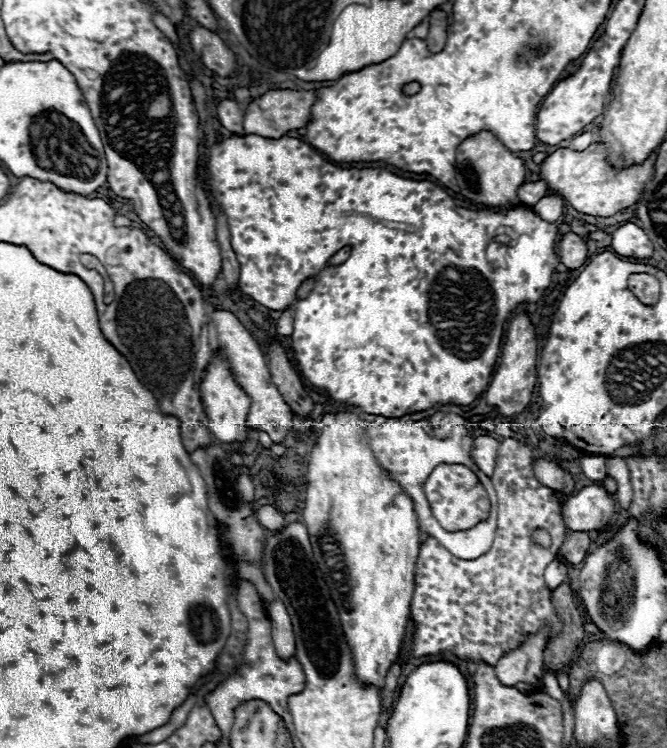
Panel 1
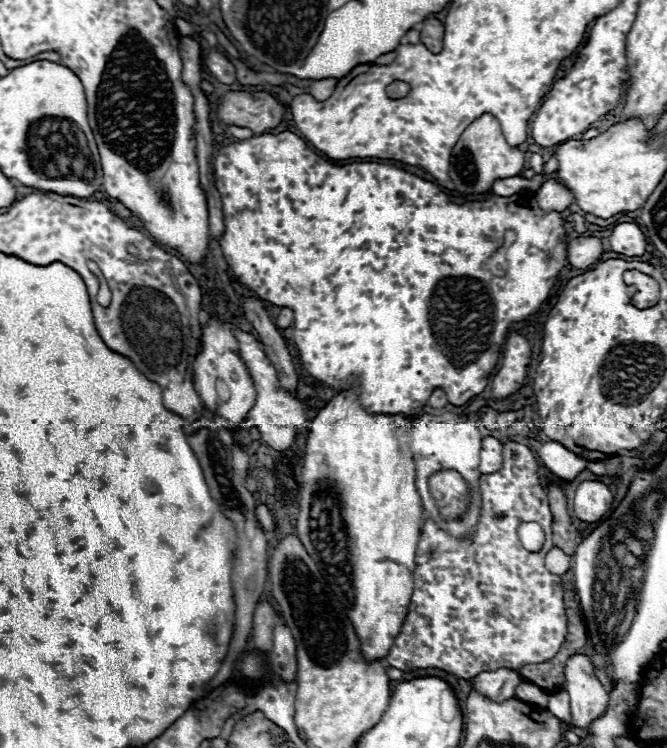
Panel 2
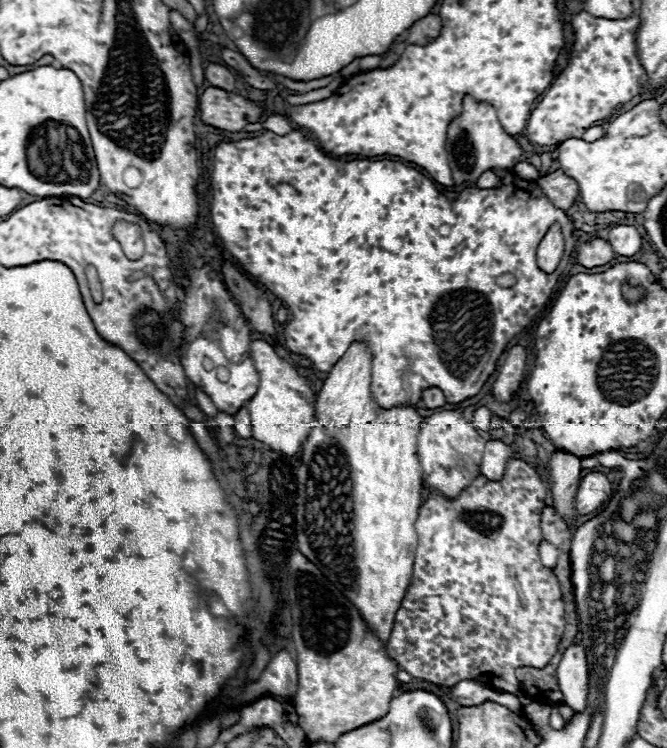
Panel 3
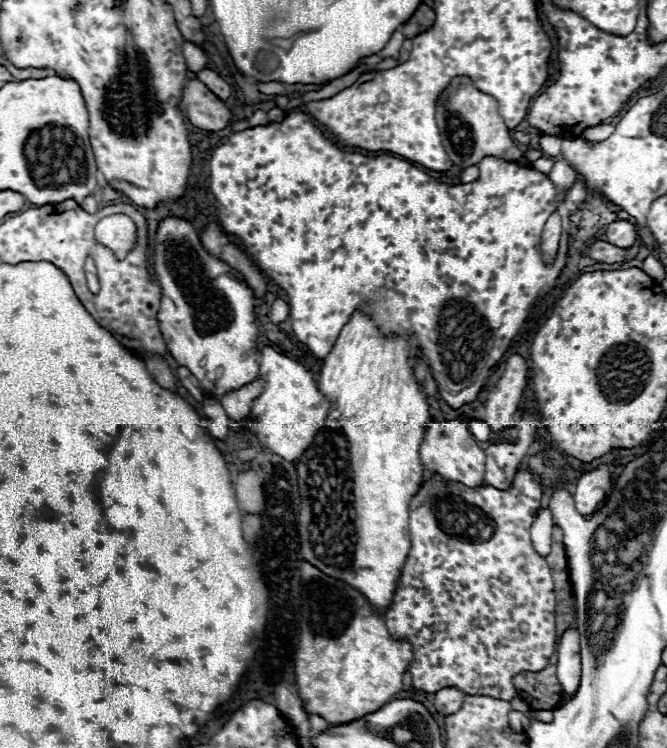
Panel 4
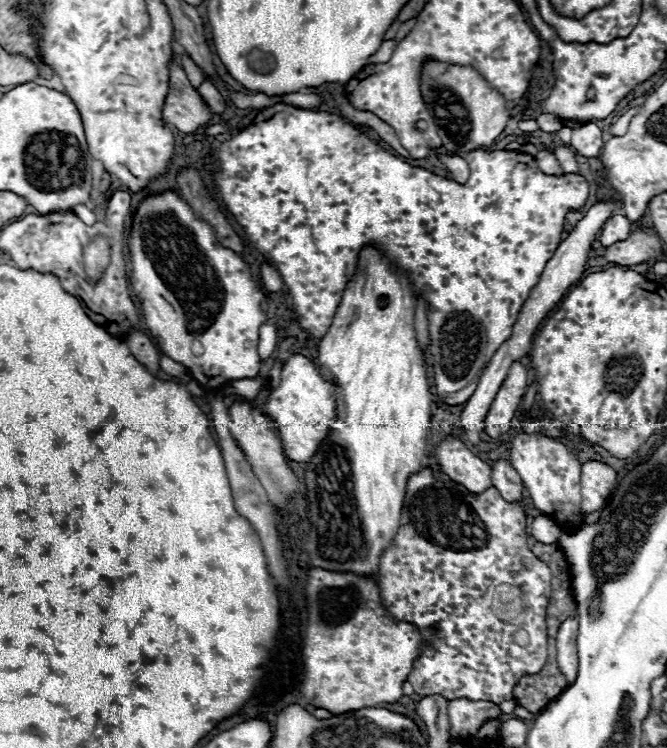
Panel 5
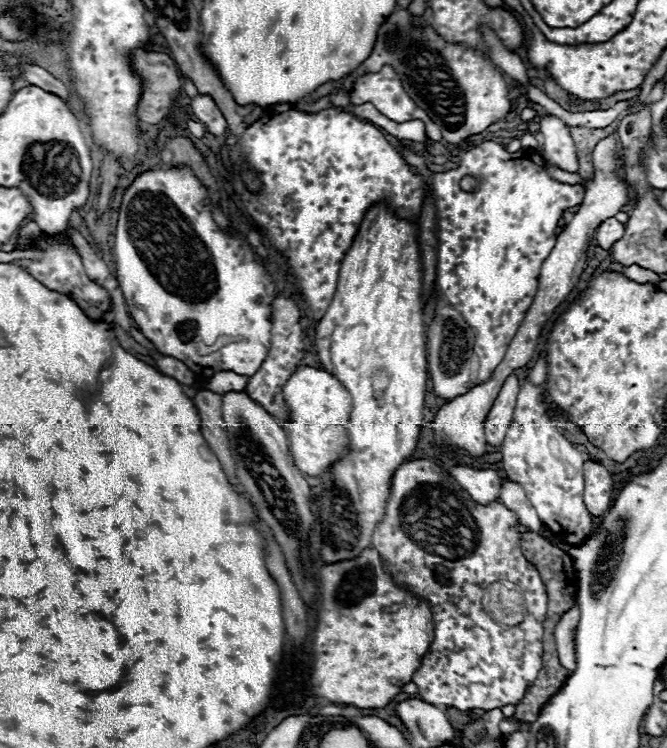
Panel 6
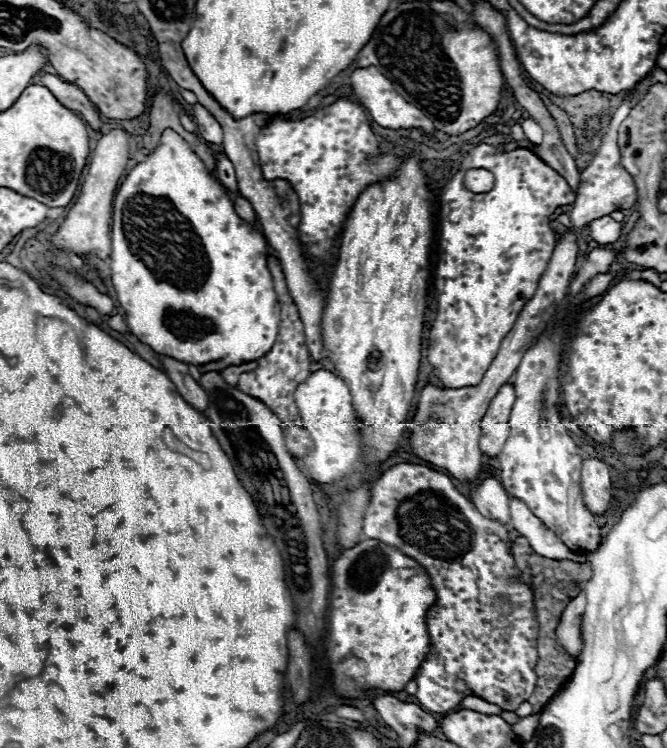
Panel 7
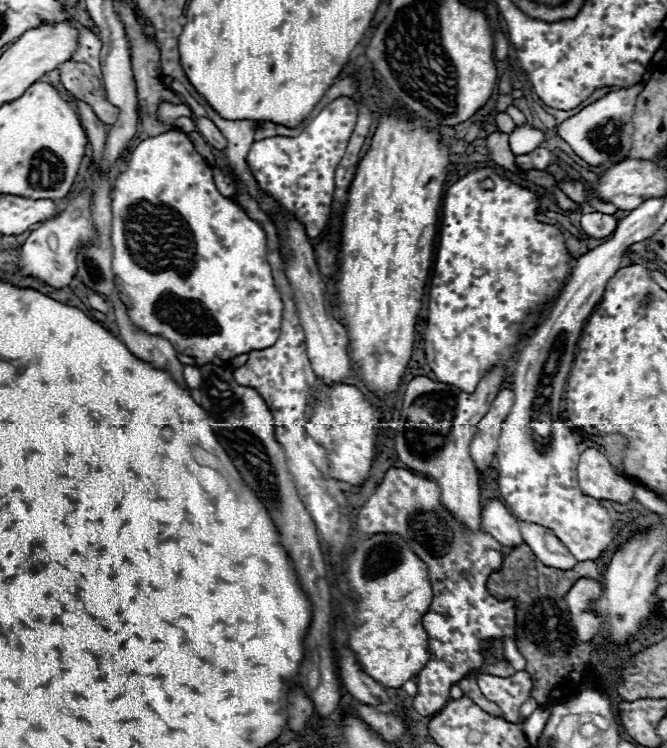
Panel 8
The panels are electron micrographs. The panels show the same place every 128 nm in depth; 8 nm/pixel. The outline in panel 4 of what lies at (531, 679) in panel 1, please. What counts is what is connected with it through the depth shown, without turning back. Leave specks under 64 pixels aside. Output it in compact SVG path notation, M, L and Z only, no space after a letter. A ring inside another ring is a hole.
M442 688L436 692L434 698L434 708L438 714L448 716L450 712L458 712L458 708L462 708L462 700L464 700L464 692L460 688ZM510 710L510 726L516 730L516 732L526 732L530 722L528 722L528 716L524 712L518 712L518 710Z

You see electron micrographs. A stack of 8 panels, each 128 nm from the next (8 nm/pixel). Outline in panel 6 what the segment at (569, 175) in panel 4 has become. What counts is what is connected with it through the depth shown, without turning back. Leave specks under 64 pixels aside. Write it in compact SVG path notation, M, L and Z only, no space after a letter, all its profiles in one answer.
M556 116L542 120L540 132L544 134L546 158L566 172L578 172L576 146L574 146L574 140L570 136L570 130L562 124L562 120L558 120Z

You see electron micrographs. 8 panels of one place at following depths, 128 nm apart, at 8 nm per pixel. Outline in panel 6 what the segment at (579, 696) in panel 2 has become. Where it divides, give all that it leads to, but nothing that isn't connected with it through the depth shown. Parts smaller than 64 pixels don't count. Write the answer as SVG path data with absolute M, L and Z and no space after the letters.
M572 606L572 608L560 618L560 622L556 624L556 630L554 630L558 658L560 658L560 664L562 664L568 672L574 672L574 668L576 668L574 634L576 634L578 618L580 618L580 608L578 608L578 606Z

